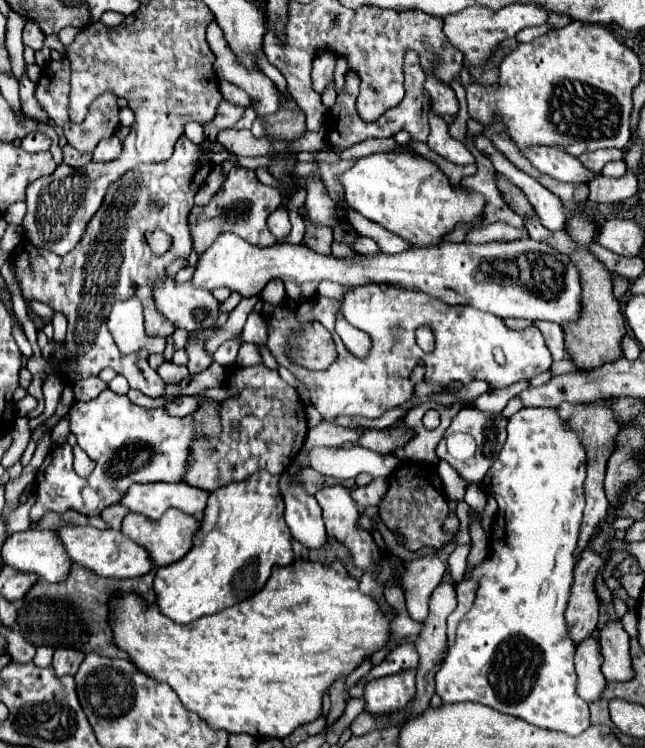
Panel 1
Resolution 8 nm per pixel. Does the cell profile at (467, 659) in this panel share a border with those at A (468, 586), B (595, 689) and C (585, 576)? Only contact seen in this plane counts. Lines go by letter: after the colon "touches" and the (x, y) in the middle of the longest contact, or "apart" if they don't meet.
A: touches (467, 610)
B: touches (576, 678)
C: touches (566, 607)

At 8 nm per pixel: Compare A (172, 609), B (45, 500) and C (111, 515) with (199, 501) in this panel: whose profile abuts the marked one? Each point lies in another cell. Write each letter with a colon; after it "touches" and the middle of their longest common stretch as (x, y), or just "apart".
A: touches (206, 503)
B: touches (147, 482)
C: touches (125, 506)

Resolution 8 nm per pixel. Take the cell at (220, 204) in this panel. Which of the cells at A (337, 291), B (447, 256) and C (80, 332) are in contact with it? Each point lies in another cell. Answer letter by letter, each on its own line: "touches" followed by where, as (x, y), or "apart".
A: apart
B: touches (242, 238)
C: touches (189, 228)

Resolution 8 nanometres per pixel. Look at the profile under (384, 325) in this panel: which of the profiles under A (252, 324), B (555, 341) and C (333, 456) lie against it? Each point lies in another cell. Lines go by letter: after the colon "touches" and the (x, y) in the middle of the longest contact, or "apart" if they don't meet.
A: touches (266, 327)
B: touches (544, 341)
C: touches (326, 446)

